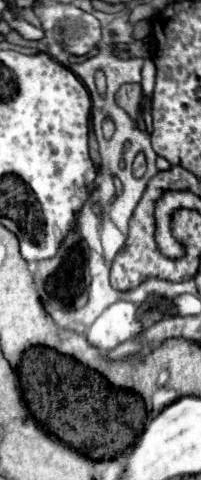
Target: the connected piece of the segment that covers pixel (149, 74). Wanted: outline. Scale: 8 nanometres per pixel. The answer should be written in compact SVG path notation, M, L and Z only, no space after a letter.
M145 59L141 73L142 73L141 86L142 86L143 99L141 101L139 109L141 112L144 112L147 96L153 92L155 85L156 67L152 59Z

